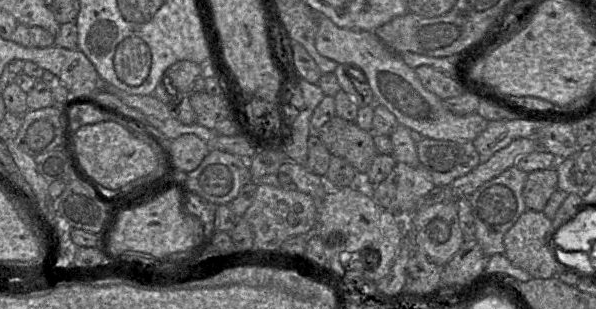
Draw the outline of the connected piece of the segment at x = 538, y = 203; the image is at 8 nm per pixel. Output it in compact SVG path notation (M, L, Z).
M555 168L537 170L527 175L522 196L529 210L543 212L550 196L558 189Z

